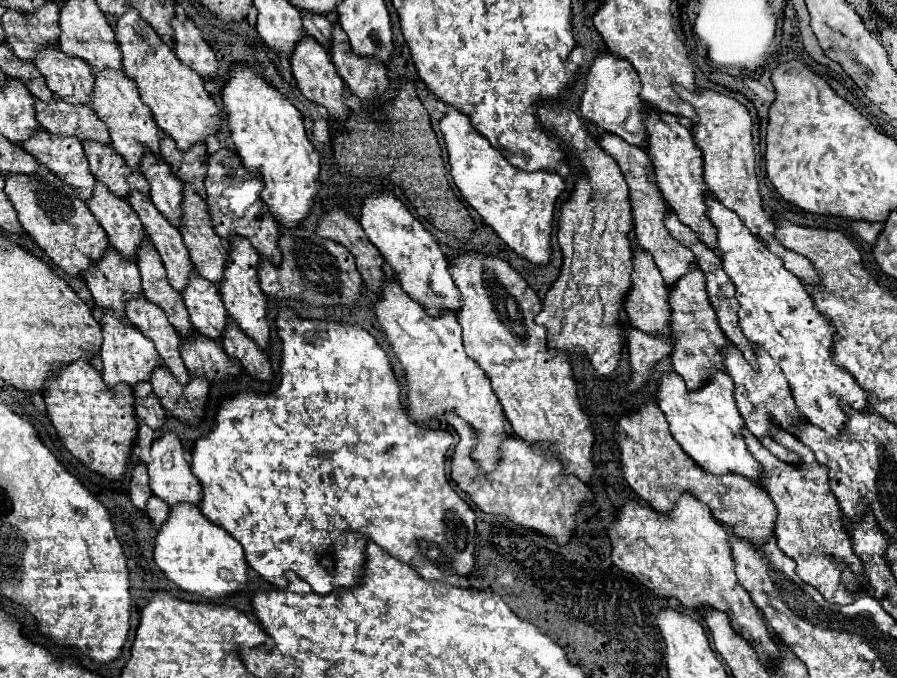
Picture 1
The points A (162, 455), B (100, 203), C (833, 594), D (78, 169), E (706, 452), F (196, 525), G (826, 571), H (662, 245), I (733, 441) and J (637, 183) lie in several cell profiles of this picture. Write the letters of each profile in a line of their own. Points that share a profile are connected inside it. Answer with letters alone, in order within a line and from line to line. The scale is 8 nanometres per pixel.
A
B
C G
D
E I
F
H J

